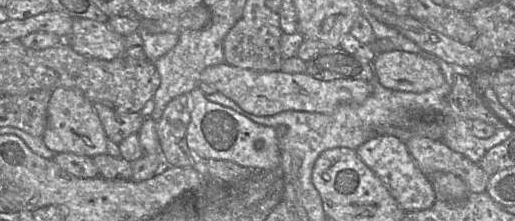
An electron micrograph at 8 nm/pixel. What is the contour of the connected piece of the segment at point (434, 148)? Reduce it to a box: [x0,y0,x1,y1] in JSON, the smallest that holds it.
[405,136,490,193]

